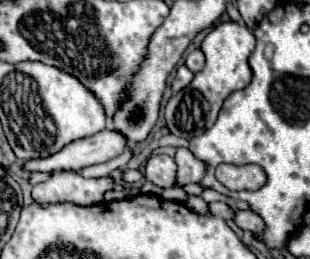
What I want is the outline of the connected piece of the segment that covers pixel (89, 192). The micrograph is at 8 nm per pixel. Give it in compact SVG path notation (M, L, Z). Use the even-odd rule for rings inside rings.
M55 172L47 182L33 186L35 204L47 208L57 202L71 202L77 206L93 206L103 202L103 194L113 188L109 178L87 180L75 172Z

